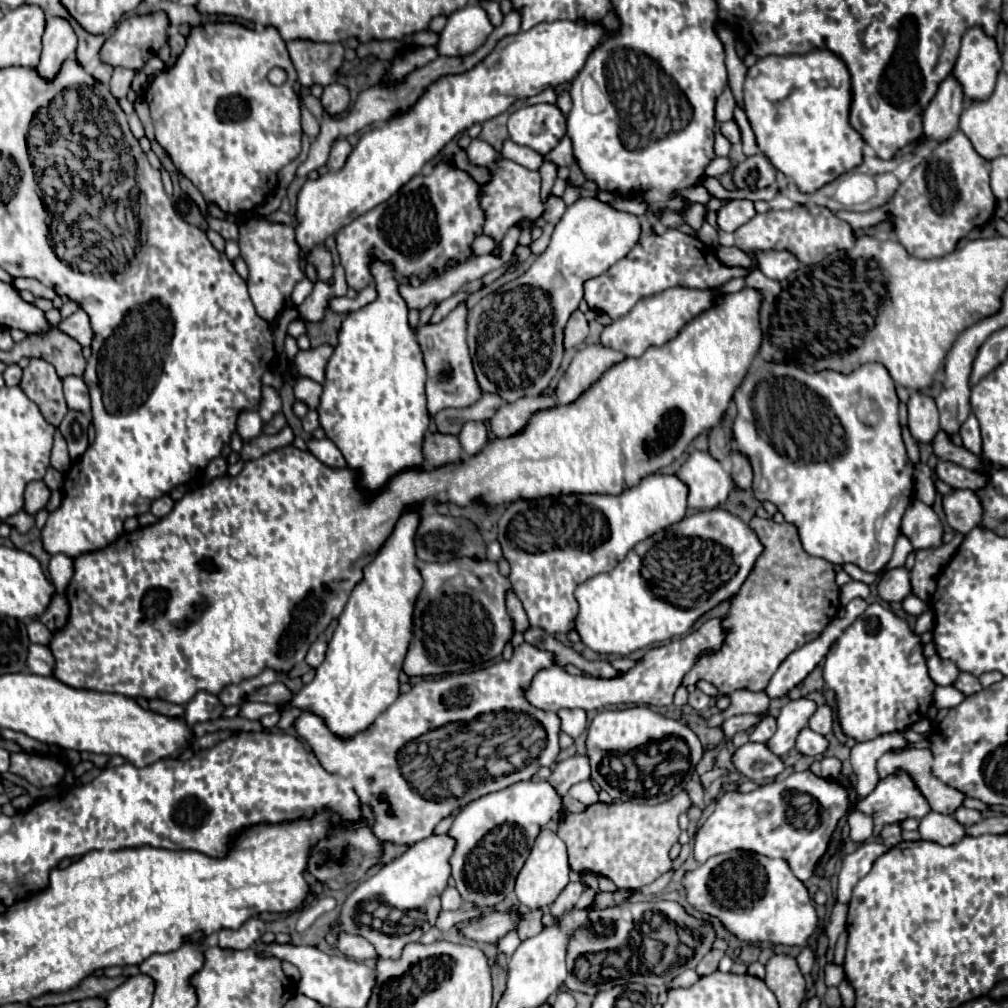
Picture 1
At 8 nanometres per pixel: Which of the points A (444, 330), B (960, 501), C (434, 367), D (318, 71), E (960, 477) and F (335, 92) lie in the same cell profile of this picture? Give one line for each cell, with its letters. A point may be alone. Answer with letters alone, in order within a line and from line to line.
A C
B
D
E
F

